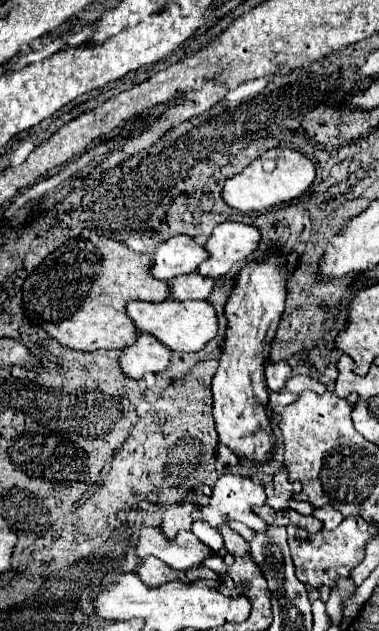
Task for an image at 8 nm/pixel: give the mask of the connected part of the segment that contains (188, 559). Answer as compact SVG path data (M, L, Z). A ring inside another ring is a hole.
M141 527L137 557L143 561L147 555L153 555L179 571L189 571L193 565L199 567L205 559L217 555L217 551L199 541L191 531L179 531L177 537L169 541L161 529Z

